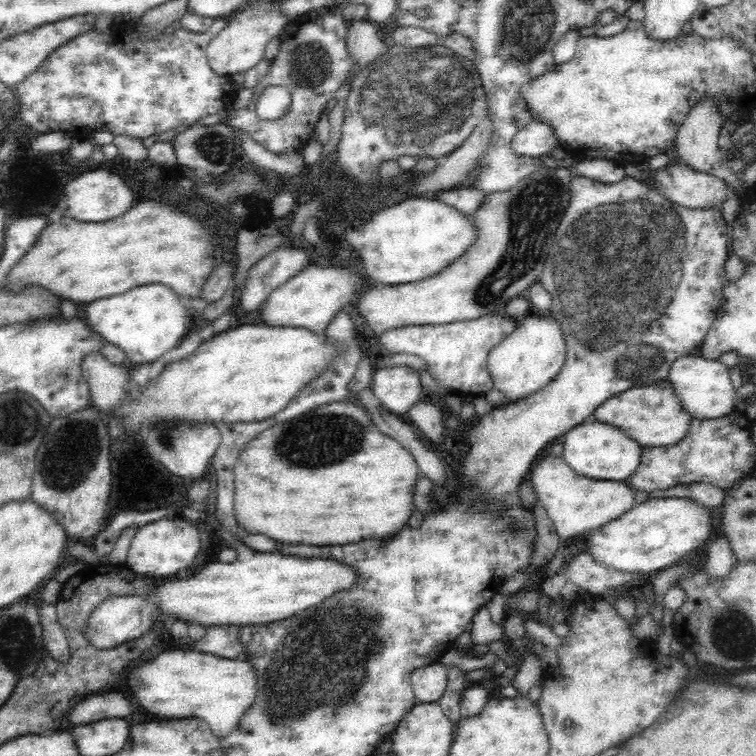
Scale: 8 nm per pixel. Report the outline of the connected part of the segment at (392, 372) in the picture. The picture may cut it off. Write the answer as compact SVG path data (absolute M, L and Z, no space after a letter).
M389 366L374 372L372 392L380 404L392 414L406 414L411 406L426 396L417 369L411 366Z

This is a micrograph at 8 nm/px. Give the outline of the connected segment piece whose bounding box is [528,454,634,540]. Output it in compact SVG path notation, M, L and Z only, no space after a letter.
M543 454L530 470L528 480L538 496L542 514L546 512L544 516L553 520L562 540L599 529L630 510L634 502L634 490L626 482L589 479L576 473L563 456Z

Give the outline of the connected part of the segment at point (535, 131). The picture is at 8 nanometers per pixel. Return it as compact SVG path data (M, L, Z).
M536 119L521 128L512 140L514 154L532 157L534 160L543 154L550 155L558 146L561 145L558 144L552 125Z

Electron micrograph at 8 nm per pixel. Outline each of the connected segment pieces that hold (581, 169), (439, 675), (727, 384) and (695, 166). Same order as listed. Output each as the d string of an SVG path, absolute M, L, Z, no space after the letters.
M586 159L569 166L572 174L592 178L600 183L620 182L625 176L624 166L610 159Z
M436 662L410 674L411 687L417 702L437 701L446 690L448 667Z
M700 353L676 358L668 370L666 379L674 385L674 394L692 418L718 418L730 414L734 409L736 387L731 382L728 367L719 359L708 360Z
M708 95L698 100L698 104L694 104L690 108L676 134L672 151L673 158L687 164L696 172L705 172L721 178L729 188L734 188L736 191L743 193L748 187L742 182L741 170L744 167L744 163L730 161L726 157L726 153L722 152L718 145L718 136L720 136L723 120L723 116L719 112L714 96Z

